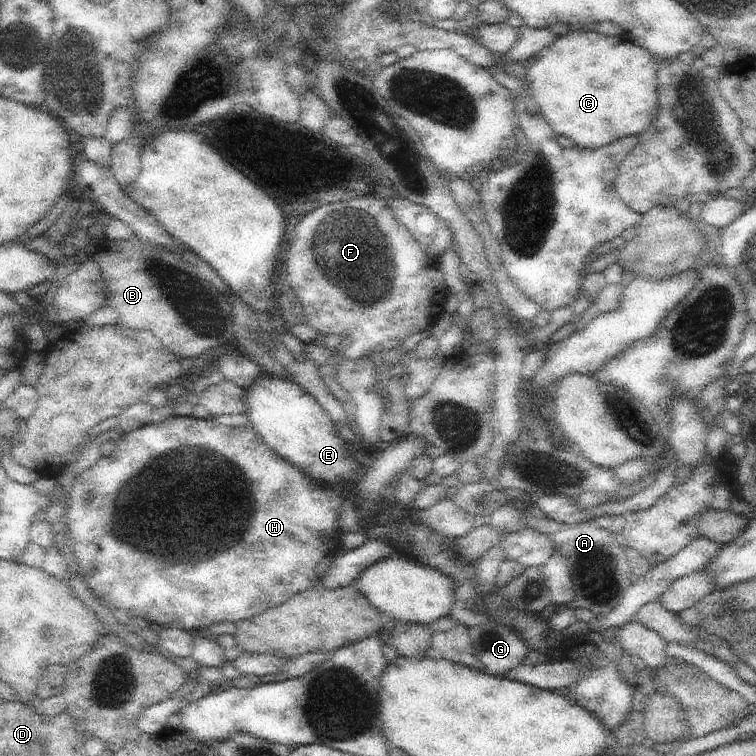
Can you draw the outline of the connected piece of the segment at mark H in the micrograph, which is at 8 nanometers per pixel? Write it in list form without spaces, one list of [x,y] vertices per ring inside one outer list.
[[[168,417],[164,422],[150,423],[149,425],[144,425],[139,429],[135,429],[127,434],[122,434],[121,439],[115,443],[115,449],[111,455],[107,457],[101,457],[97,463],[84,470],[76,478],[76,482],[73,486],[73,491],[71,496],[68,498],[67,510],[65,513],[65,520],[67,523],[67,531],[64,538],[68,538],[71,541],[71,546],[73,548],[74,554],[76,555],[78,566],[80,567],[80,574],[82,579],[86,580],[86,584],[90,586],[90,590],[106,602],[108,598],[108,604],[118,608],[118,610],[124,610],[126,614],[130,617],[141,616],[148,622],[159,624],[166,628],[177,628],[182,630],[187,630],[196,634],[196,631],[200,629],[206,629],[214,623],[221,623],[230,621],[233,623],[239,623],[240,621],[251,619],[256,617],[257,614],[264,612],[264,610],[278,606],[280,603],[286,602],[289,598],[292,598],[295,594],[304,592],[309,588],[315,587],[319,580],[316,573],[316,564],[320,562],[324,556],[328,554],[335,554],[336,549],[342,548],[343,532],[338,527],[338,509],[344,500],[344,492],[341,487],[329,487],[323,483],[314,482],[307,474],[304,474],[299,468],[296,468],[291,462],[284,460],[280,455],[277,455],[263,440],[260,434],[258,434],[253,427],[231,427],[228,425],[223,425],[222,423],[217,423],[212,420],[211,417],[207,419],[197,419],[195,417]]]

